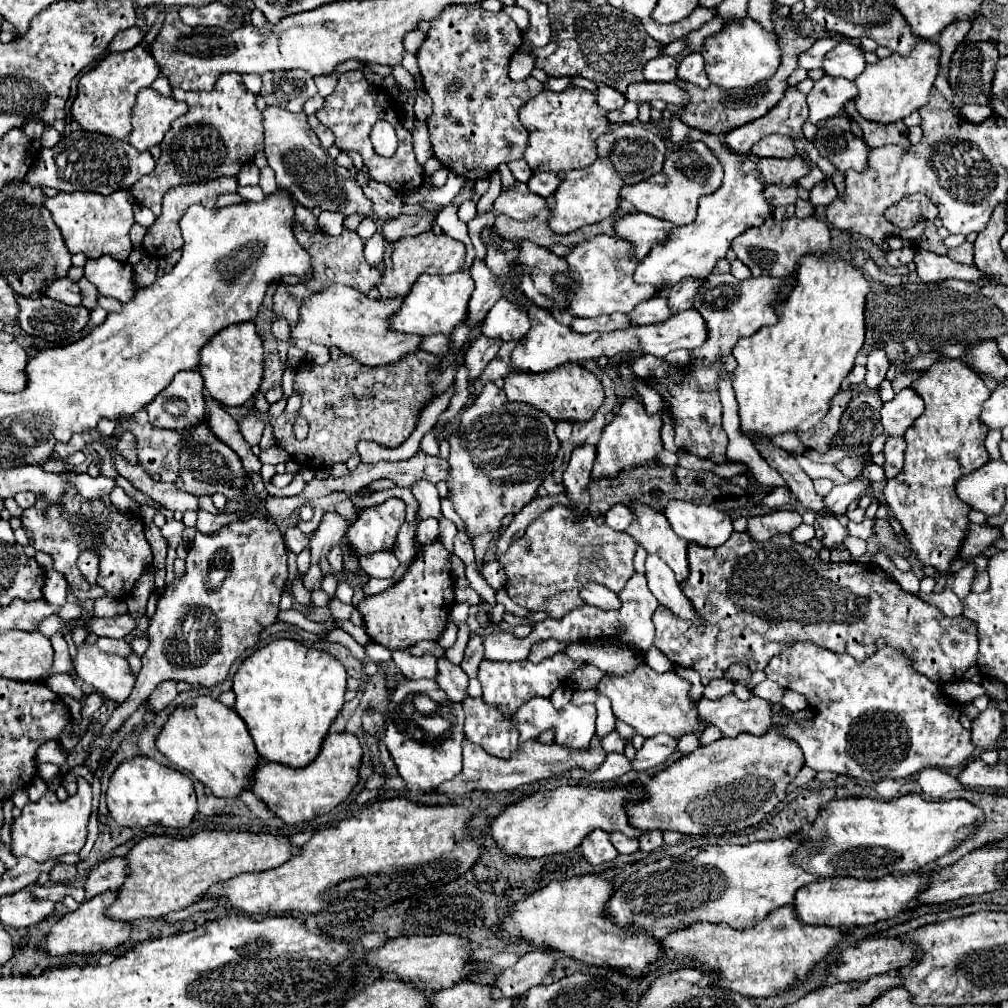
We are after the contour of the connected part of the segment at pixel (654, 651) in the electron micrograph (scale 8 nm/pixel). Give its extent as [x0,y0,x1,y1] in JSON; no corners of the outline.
[644,646,673,673]

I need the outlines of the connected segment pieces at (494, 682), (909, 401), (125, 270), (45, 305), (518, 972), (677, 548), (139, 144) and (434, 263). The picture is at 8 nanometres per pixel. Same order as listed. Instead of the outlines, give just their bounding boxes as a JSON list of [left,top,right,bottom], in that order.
[[477,652,583,714],[881,388,923,436],[85,256,139,302],[19,296,89,342],[491,950,555,998],[625,504,689,582],[129,88,187,150],[377,232,465,300]]

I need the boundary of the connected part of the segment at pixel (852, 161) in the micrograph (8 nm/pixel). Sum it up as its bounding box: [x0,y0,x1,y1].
[815,128,869,172]

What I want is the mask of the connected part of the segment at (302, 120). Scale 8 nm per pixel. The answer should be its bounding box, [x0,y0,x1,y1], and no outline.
[263,106,375,218]

